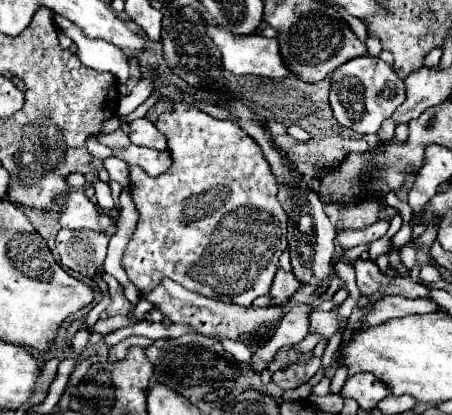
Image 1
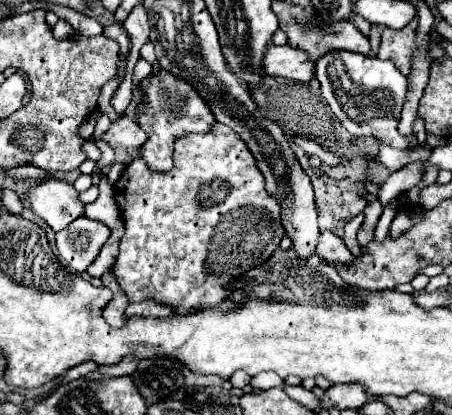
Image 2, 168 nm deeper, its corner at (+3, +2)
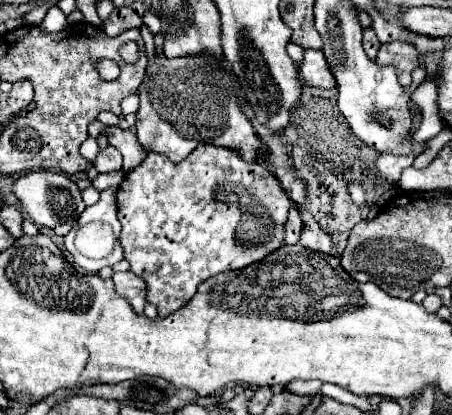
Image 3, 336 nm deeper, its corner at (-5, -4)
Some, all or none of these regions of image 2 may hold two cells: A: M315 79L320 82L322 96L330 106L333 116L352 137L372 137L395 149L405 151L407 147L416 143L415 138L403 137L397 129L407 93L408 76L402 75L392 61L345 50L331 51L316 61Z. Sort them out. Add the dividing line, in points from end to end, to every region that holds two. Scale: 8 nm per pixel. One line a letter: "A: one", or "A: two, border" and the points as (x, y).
A: one

